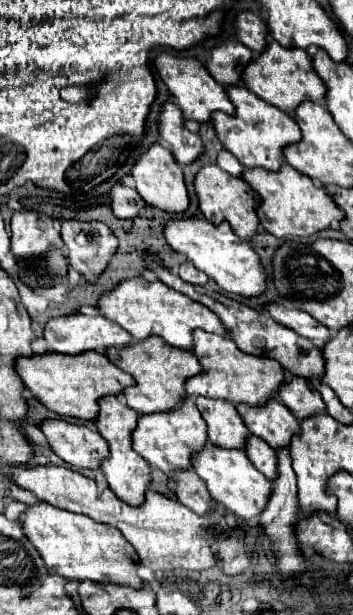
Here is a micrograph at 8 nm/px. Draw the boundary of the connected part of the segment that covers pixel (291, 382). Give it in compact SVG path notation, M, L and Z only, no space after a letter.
M288 375L288 383L280 387L278 399L298 417L304 419L308 415L324 411L324 401L320 393L308 383L308 379L300 379L298 375Z

